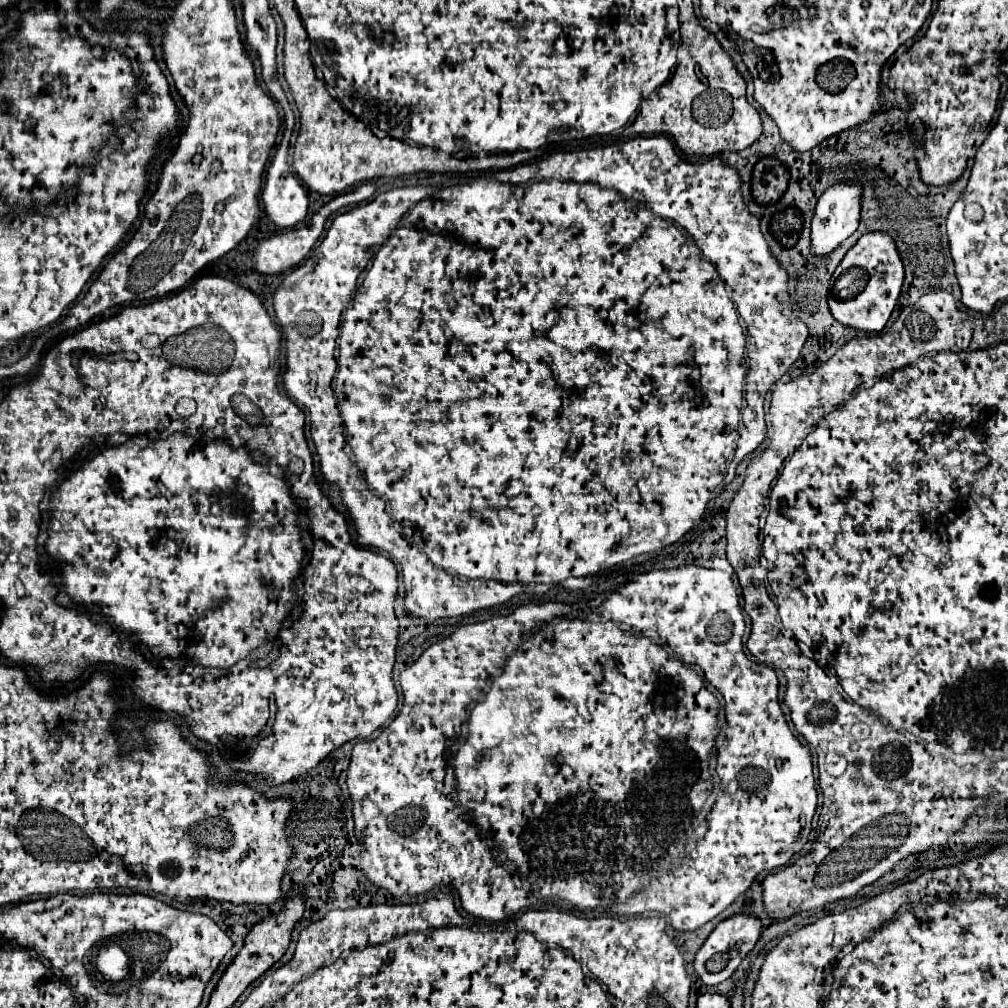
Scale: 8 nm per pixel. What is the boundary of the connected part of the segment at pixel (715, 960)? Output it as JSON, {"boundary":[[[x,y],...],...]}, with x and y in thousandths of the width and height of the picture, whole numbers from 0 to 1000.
{"boundary":[[[728,908],[720,914],[716,914],[706,924],[706,928],[698,934],[694,943],[690,945],[688,963],[694,969],[694,973],[700,979],[708,979],[708,977],[714,977],[716,973],[720,973],[732,961],[734,953],[742,947],[742,943],[750,938],[750,934],[754,930],[754,924],[756,924],[756,916],[746,908]]]}

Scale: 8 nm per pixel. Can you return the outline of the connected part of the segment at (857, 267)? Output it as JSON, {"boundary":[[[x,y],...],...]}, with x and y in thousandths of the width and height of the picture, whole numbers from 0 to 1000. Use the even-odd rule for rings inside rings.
{"boundary":[[[875,231],[855,233],[851,241],[839,251],[839,255],[825,273],[821,289],[823,311],[831,320],[839,324],[861,330],[873,330],[879,318],[883,316],[885,307],[889,305],[895,279],[897,279],[897,265],[887,239]]]}

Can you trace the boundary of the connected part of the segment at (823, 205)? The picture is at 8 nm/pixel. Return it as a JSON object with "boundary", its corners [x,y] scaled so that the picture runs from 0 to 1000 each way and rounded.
{"boundary":[[[833,182],[823,186],[810,203],[808,217],[806,217],[806,231],[804,231],[804,251],[806,253],[821,253],[825,251],[831,243],[835,243],[837,237],[841,237],[849,227],[853,219],[853,186],[843,184],[843,182]]]}

